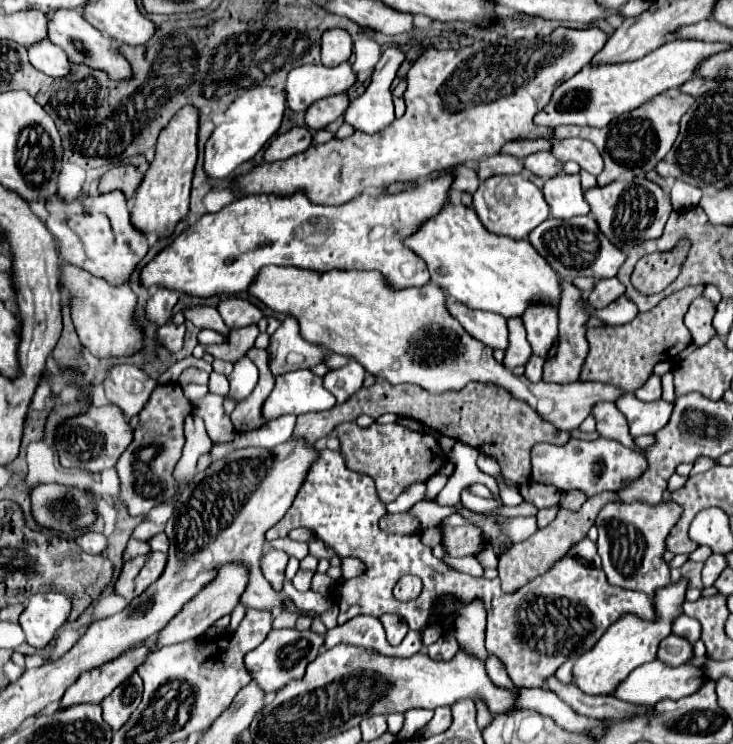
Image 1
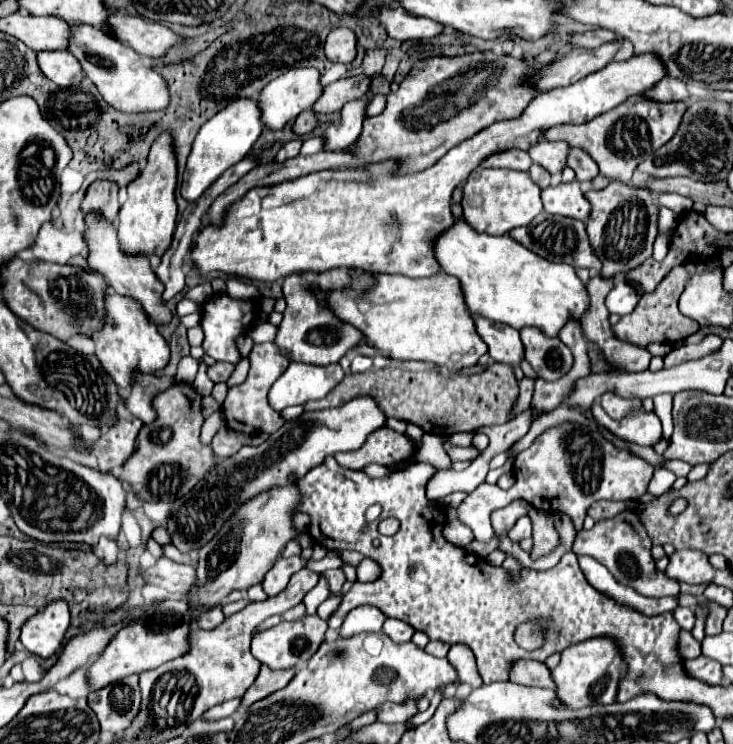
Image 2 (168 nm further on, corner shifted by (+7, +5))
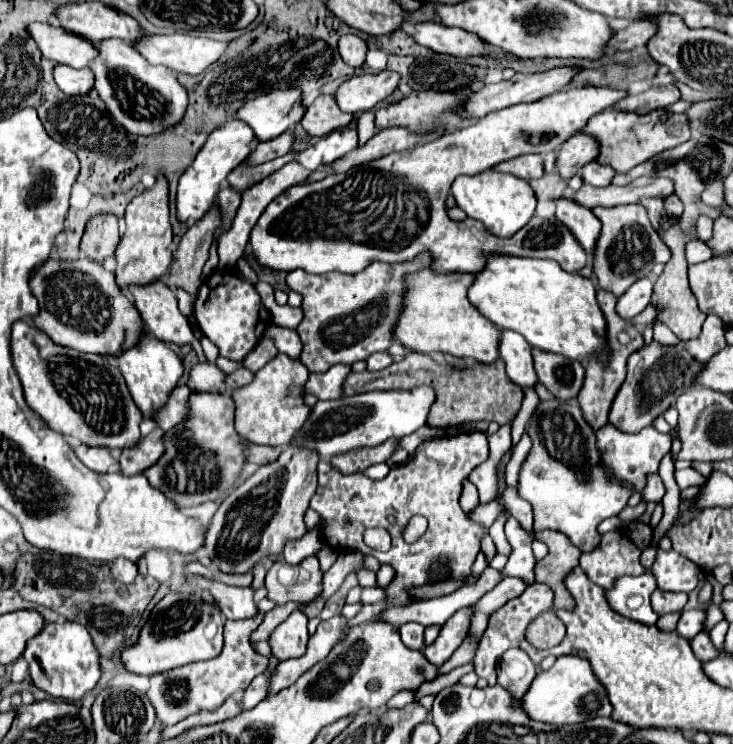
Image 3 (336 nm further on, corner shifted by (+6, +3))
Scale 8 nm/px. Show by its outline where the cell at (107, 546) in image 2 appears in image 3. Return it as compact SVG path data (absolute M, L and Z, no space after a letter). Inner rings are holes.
M118 558L114 562L114 566L112 566L112 576L116 580L120 580L122 584L132 584L136 580L136 576L138 576L138 568L136 568L134 562L130 562L126 558Z

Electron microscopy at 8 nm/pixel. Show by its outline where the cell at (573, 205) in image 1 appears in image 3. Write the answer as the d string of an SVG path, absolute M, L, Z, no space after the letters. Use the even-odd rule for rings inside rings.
M558 198L556 200L556 218L570 228L578 244L584 248L584 252L592 258L598 236L600 236L600 220L592 214L592 210L576 204L570 198Z

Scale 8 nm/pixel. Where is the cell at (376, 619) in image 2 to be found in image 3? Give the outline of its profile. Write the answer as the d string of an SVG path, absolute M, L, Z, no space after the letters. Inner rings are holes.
M486 568L472 586L464 586L448 596L442 598L430 598L430 600L420 600L408 606L392 606L380 618L388 620L394 626L402 626L406 622L420 622L424 626L430 624L446 624L446 620L460 610L462 606L472 606L476 604L486 592L490 592L498 582L502 580L502 574L496 572L494 568Z

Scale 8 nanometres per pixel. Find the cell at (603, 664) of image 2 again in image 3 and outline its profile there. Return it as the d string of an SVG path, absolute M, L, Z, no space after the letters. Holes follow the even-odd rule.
M558 656L550 670L540 670L528 692L520 698L520 706L532 720L554 726L582 724L596 716L610 716L612 712L604 686L592 674L590 664L580 656Z

